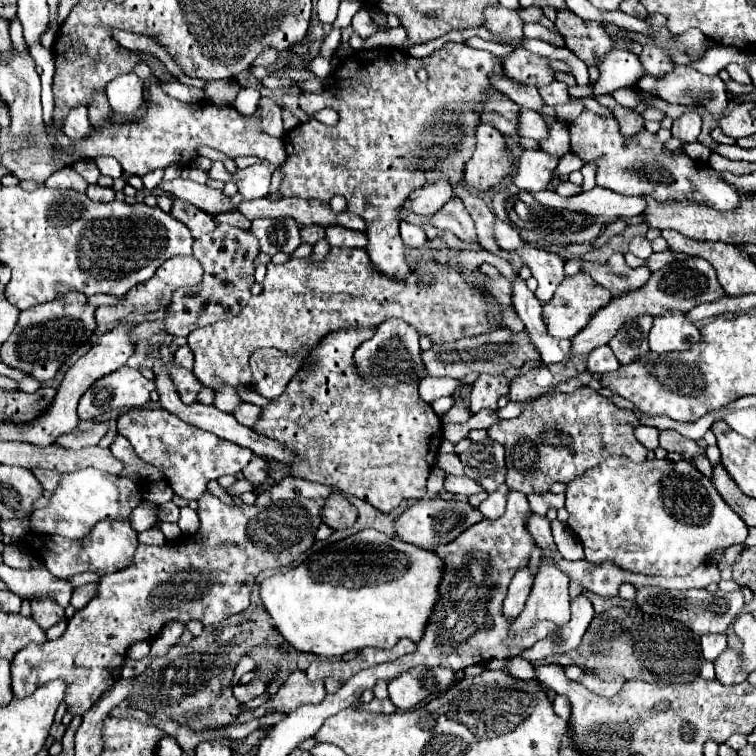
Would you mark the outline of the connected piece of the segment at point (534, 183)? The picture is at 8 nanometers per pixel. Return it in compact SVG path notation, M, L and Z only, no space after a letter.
M524 149L522 155L520 155L520 161L518 161L514 183L520 189L526 189L530 193L542 191L542 189L548 187L552 175L554 175L556 163L558 163L558 159L550 157L544 151Z

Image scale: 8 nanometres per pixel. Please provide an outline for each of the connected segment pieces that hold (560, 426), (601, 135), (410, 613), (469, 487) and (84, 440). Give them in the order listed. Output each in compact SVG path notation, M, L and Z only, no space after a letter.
M582 387L576 393L554 393L544 395L540 399L532 399L524 403L524 411L508 421L500 421L490 427L490 437L506 449L506 483L510 491L520 493L546 493L552 483L570 483L580 477L586 469L600 465L610 455L624 455L634 463L646 461L646 447L638 443L634 429L640 425L638 417L628 411L616 407L610 399L602 397L592 387Z
M584 109L580 117L570 123L570 151L582 157L586 163L596 161L596 183L616 193L650 195L656 201L694 201L718 211L732 211L740 207L736 187L726 183L712 167L698 167L696 161L684 153L666 151L654 133L640 131L630 139L622 137L614 117L602 119L600 115Z
M364 529L342 541L328 543L298 567L268 577L260 585L260 597L274 621L274 627L294 649L320 657L336 657L348 651L360 651L364 647L390 649L404 637L418 643L440 597L438 587L442 575L444 561L434 555L434 551L408 545L376 529Z
M446 475L446 479L444 479L444 491L454 493L454 495L466 495L466 497L470 497L470 495L474 495L474 493L480 493L482 487L476 485L476 483L474 483L472 479L468 479L466 475L462 475L462 477Z
M98 419L92 431L70 431L60 435L60 439L56 439L56 445L64 447L64 449L82 449L82 447L90 447L90 445L98 445L98 441L104 437L104 433L108 431L110 421L108 419Z

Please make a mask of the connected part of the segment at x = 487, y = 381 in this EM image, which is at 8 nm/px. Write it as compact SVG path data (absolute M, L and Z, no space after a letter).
M480 375L472 385L472 393L470 393L472 413L478 413L482 409L496 409L496 401L498 397L508 393L508 385L510 381L504 379L502 375L496 375L496 377Z

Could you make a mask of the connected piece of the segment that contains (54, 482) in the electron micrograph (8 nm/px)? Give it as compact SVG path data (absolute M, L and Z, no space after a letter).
M36 469L34 475L36 475L36 479L42 483L42 487L44 487L46 491L50 491L50 493L56 491L56 487L58 487L58 483L60 483L60 479L62 479L60 473L56 473L56 471L44 471L44 469Z

